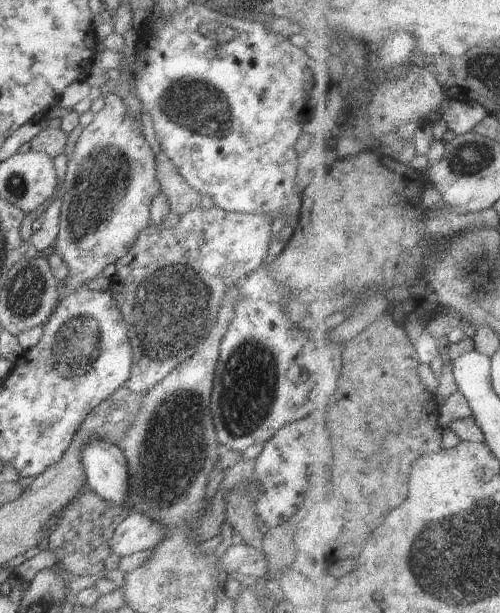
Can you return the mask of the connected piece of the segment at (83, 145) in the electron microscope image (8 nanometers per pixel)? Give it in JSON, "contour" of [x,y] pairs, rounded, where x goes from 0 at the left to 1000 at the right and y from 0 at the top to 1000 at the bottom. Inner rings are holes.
{"contour":[[[214,152],[208,162],[206,178],[188,186],[188,196],[178,206],[164,209],[146,251],[136,258],[130,290],[120,295],[124,336],[118,349],[118,382],[102,408],[122,418],[134,434],[134,460],[120,465],[122,483],[170,468],[178,457],[204,449],[212,434],[242,424],[258,411],[278,378],[296,372],[300,331],[322,313],[308,277],[308,250],[284,219],[280,196],[258,186],[254,173],[234,153]]]}

